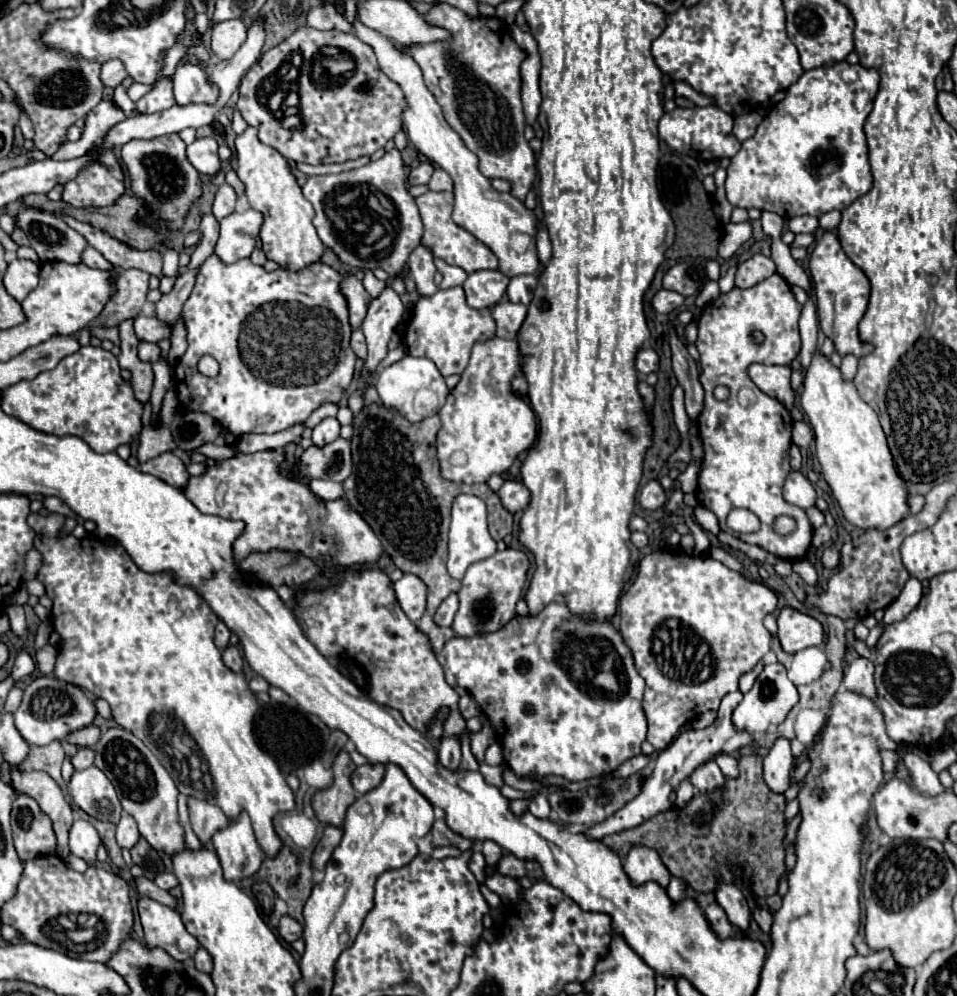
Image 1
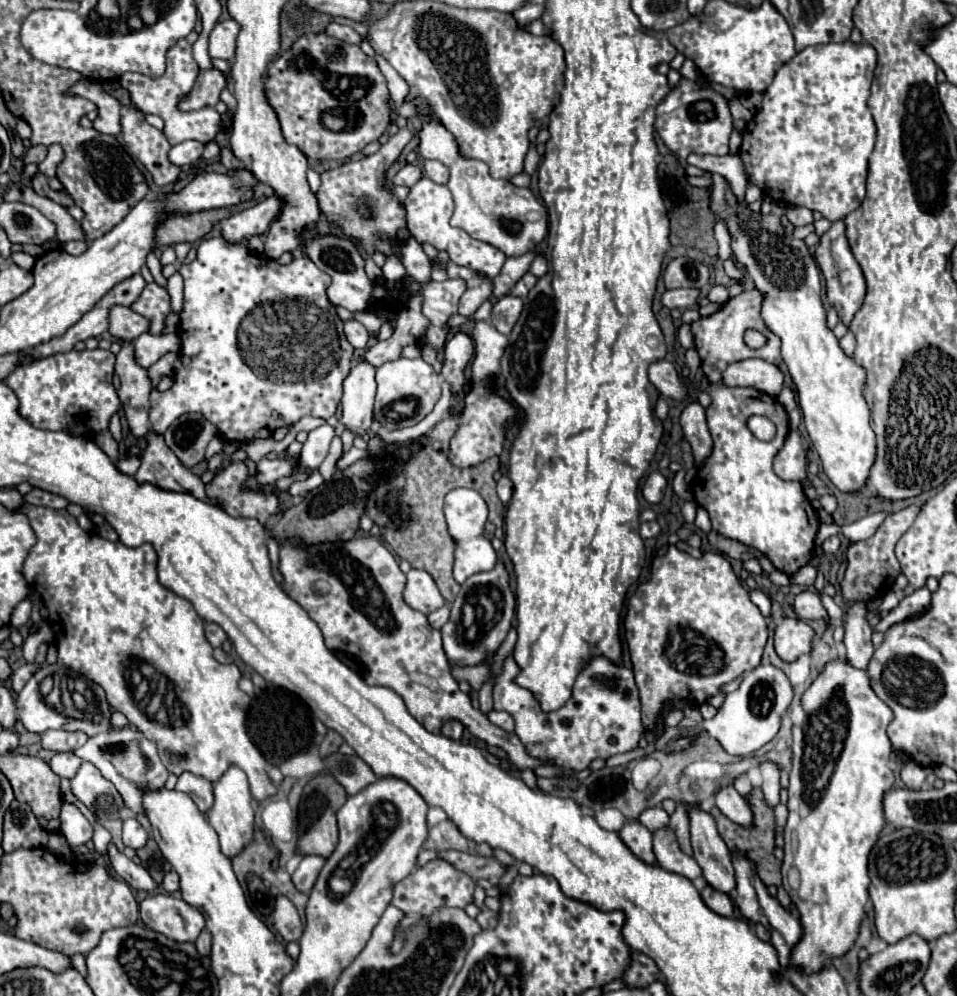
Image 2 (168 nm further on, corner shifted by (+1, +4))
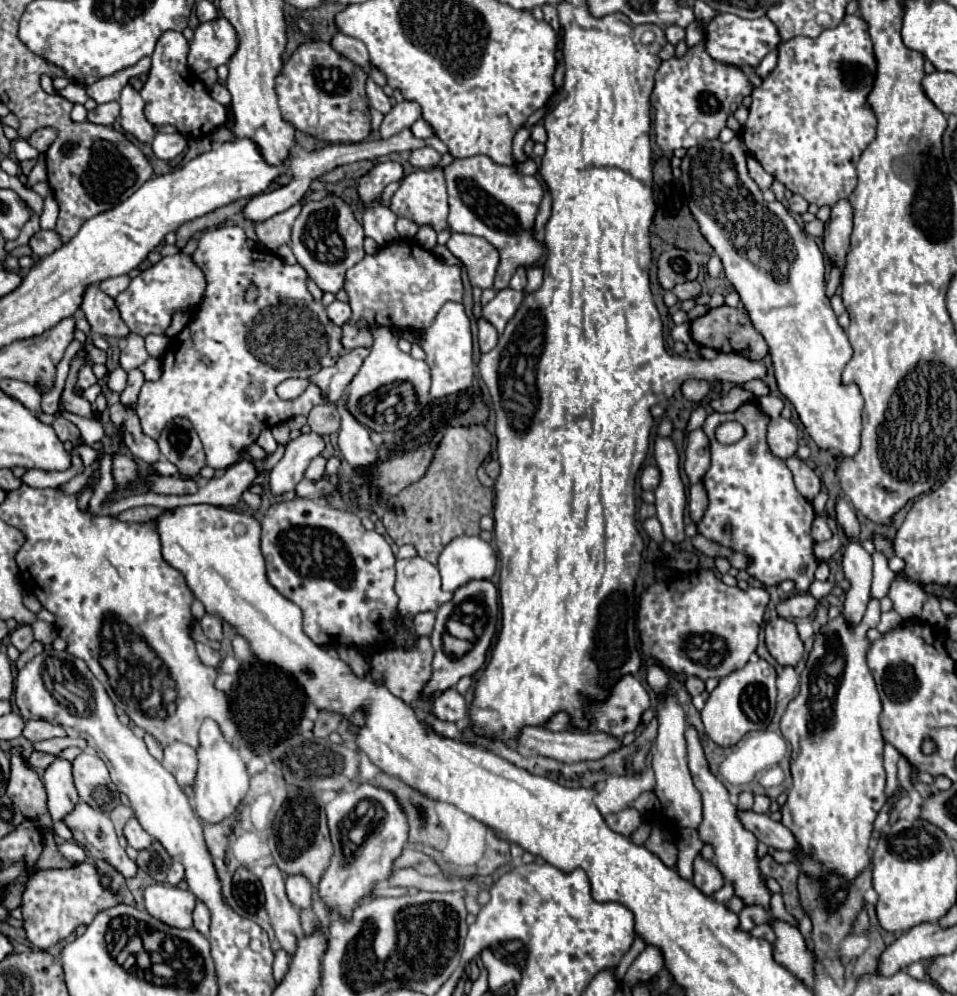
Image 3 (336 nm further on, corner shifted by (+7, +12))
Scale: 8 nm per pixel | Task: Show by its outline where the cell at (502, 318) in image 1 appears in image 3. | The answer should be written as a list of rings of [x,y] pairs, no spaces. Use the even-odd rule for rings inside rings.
[[[510,287],[502,289],[496,293],[496,297],[484,305],[482,315],[488,323],[492,323],[496,327],[496,331],[502,335],[506,323],[514,317],[514,313],[518,311],[520,303],[522,303],[524,293],[522,291],[514,291]]]

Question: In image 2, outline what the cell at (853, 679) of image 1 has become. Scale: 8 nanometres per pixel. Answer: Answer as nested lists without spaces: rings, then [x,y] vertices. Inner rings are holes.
[[[854,603],[844,619],[844,645],[846,645],[846,659],[852,667],[856,669],[864,669],[868,667],[870,659],[872,659],[872,629],[866,621],[866,605],[864,603]]]

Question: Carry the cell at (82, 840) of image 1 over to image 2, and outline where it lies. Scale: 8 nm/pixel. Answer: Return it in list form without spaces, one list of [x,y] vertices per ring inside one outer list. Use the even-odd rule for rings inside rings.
[[[64,803],[62,813],[60,813],[60,821],[62,821],[60,833],[66,837],[66,841],[68,841],[70,847],[82,847],[94,835],[92,823],[74,805]]]

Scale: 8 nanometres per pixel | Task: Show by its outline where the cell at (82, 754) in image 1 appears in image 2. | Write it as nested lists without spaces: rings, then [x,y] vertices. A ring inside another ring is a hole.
[[[70,751],[70,753],[56,753],[56,755],[52,757],[52,761],[50,761],[52,771],[54,771],[56,775],[68,777],[68,779],[72,779],[72,777],[76,775],[76,771],[80,769],[80,765],[82,765],[82,759],[76,757],[72,751]]]

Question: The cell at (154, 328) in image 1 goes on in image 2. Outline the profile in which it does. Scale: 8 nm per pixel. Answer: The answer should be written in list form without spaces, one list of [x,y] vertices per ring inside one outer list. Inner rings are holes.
[[[114,307],[110,311],[110,329],[108,331],[118,339],[134,341],[136,337],[146,333],[148,327],[150,327],[148,319],[144,319],[130,307]]]

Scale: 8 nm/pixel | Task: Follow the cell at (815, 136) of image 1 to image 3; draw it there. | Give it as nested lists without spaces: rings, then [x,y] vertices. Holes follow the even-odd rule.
[[[846,15],[842,19],[842,23],[834,29],[824,29],[816,39],[808,39],[808,37],[796,37],[792,41],[786,41],[780,47],[778,53],[778,65],[774,67],[774,71],[762,81],[760,87],[754,89],[752,93],[752,107],[750,107],[750,115],[746,121],[746,129],[742,131],[742,137],[750,149],[750,155],[754,159],[760,161],[760,165],[764,167],[764,171],[768,171],[770,175],[774,175],[780,183],[784,183],[792,193],[802,195],[808,203],[816,203],[818,207],[828,205],[832,207],[836,201],[850,197],[850,193],[856,187],[856,163],[862,155],[862,151],[874,141],[876,137],[876,115],[872,111],[872,107],[868,105],[868,95],[874,87],[874,75],[876,75],[876,59],[874,59],[874,49],[872,49],[872,39],[868,35],[868,25],[860,15]]]

